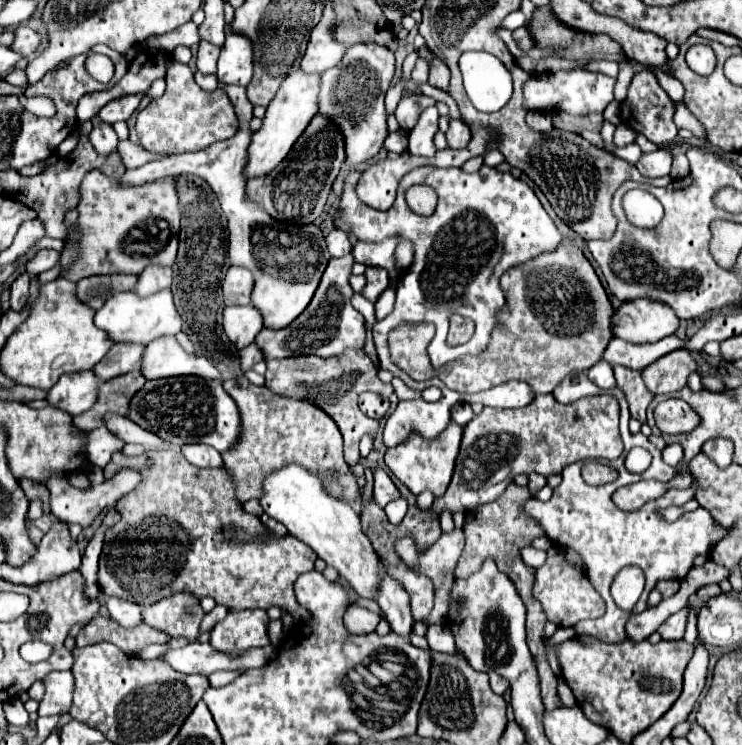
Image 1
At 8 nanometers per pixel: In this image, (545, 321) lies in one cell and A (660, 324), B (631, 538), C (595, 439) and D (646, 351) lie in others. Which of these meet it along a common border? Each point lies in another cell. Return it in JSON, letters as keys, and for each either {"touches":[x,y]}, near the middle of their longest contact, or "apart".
{"A":{"touches":[611,323]},"B":{"touches":[569,375]},"C":{"touches":[543,393]},"D":{"touches":[605,347]}}

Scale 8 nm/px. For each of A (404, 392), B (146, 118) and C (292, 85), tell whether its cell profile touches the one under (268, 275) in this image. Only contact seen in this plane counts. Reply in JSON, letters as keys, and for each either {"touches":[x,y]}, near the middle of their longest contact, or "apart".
{"A":"apart","B":{"touches":[218,140]},"C":{"touches":[246,158]}}

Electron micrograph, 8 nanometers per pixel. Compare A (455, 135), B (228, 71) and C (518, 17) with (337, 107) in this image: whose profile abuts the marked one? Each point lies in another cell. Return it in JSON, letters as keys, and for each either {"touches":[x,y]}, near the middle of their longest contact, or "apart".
{"A":"apart","B":"apart","C":"apart"}

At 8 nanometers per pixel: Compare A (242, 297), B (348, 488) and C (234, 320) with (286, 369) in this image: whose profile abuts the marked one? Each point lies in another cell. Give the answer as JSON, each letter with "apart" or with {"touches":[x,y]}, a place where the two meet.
{"A":"apart","B":{"touches":[319,408]},"C":"apart"}

